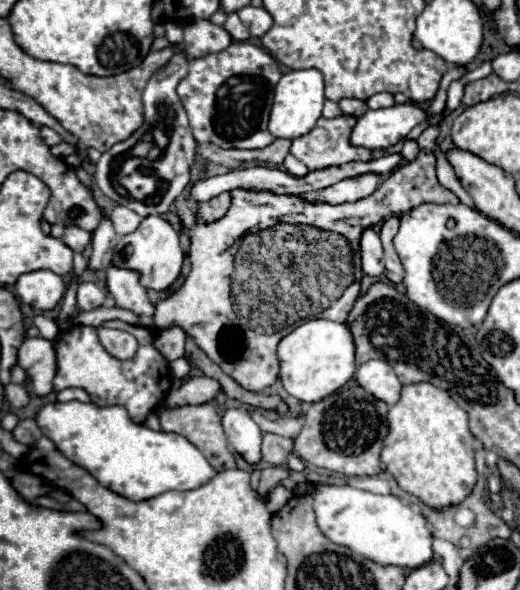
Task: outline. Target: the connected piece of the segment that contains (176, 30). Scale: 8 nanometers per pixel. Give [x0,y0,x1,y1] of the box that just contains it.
[165,21,183,44]

